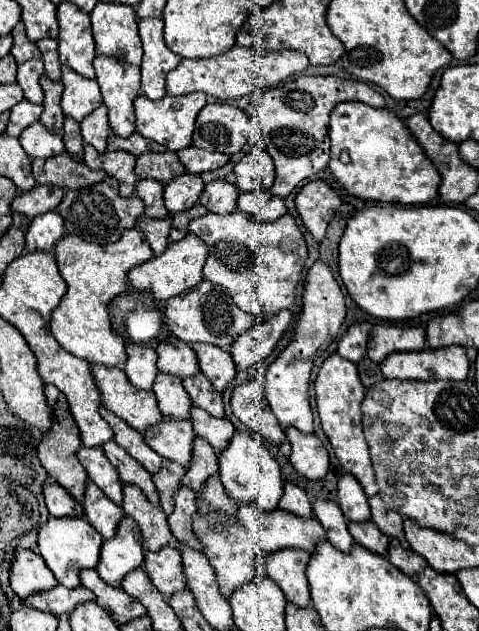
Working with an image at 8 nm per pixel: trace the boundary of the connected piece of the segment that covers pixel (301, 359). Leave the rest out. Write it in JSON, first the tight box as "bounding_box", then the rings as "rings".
{"bounding_box":[266,261,346,433],"rings":[[[316,261],[306,277],[304,285],[304,297],[302,297],[302,315],[296,325],[294,341],[280,353],[280,357],[268,367],[266,379],[266,395],[272,407],[272,413],[280,421],[282,427],[296,427],[302,433],[314,433],[312,423],[312,409],[308,401],[308,383],[314,367],[314,357],[320,349],[328,349],[328,345],[338,337],[338,331],[346,319],[346,305],[344,305],[344,293],[336,279],[332,277],[330,269]]]}

